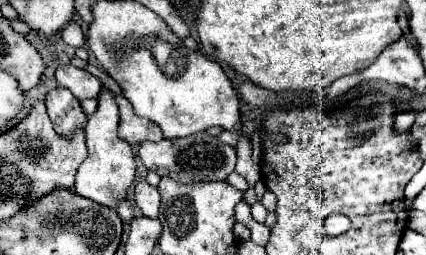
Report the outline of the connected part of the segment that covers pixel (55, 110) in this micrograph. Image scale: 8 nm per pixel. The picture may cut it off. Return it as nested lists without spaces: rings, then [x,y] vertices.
[[[52,89],[46,95],[46,109],[58,135],[72,137],[76,129],[84,129],[84,123],[88,123],[80,101],[68,89]]]

